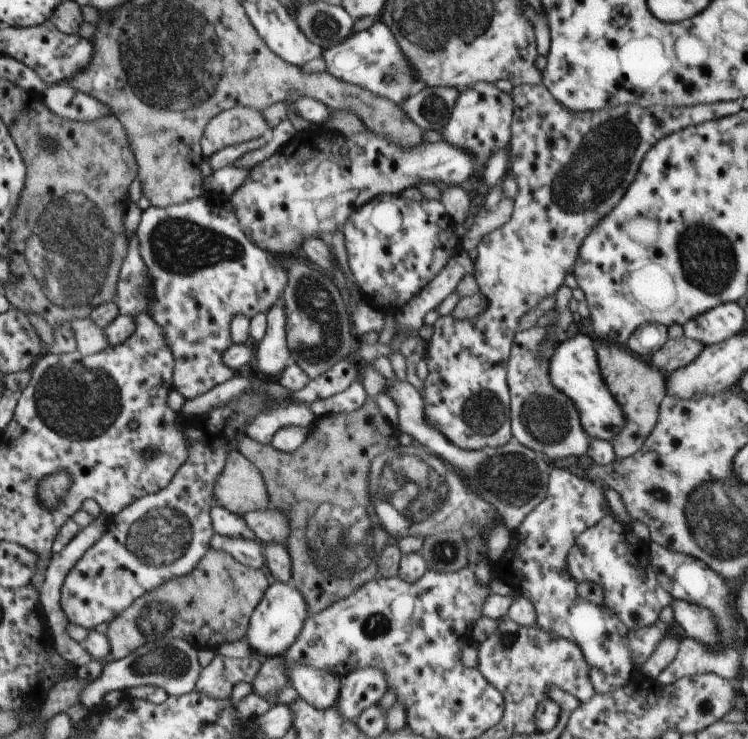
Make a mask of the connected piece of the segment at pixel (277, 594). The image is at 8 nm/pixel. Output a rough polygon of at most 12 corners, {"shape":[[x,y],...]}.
{"shape":[[275,581],[246,642],[264,660],[286,651],[308,616],[302,593]]}

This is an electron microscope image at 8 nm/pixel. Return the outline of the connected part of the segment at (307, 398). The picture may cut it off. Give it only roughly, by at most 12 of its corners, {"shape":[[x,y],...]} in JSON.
{"shape":[[351,358],[292,391],[290,400],[310,408],[359,380]]}

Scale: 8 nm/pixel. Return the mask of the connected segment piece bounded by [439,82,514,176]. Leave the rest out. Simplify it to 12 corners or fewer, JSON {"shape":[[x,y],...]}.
{"shape":[[494,83],[459,92],[442,139],[474,176],[509,147],[514,100]]}

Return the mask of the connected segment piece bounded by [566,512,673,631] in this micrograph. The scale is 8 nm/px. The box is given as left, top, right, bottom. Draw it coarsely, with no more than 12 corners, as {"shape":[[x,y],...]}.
{"shape":[[608,512],[566,564],[598,584],[629,631],[648,630],[673,597],[649,543]]}

